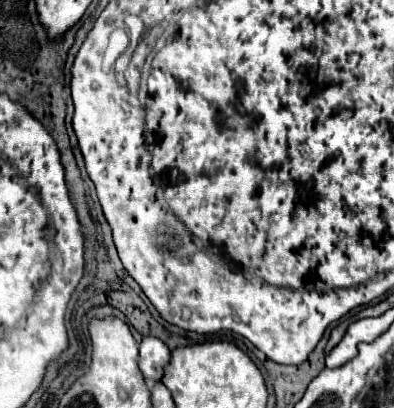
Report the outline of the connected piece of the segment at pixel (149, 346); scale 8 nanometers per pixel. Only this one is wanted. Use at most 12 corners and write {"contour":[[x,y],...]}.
{"contour":[[158,337],[140,343],[140,371],[162,381],[170,349]]}

